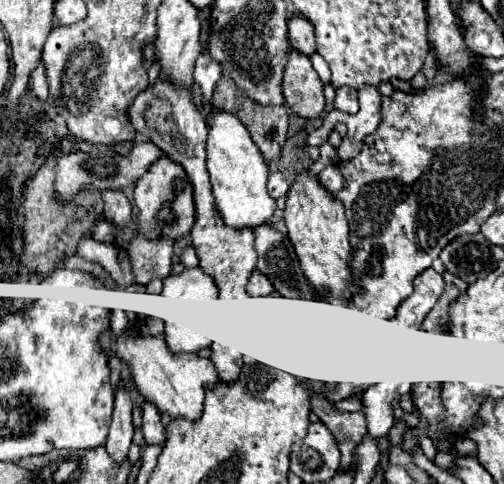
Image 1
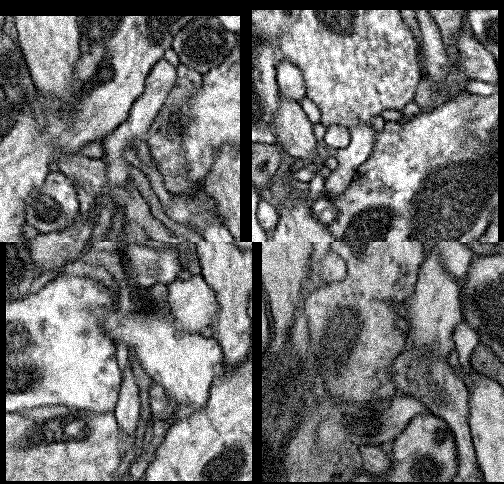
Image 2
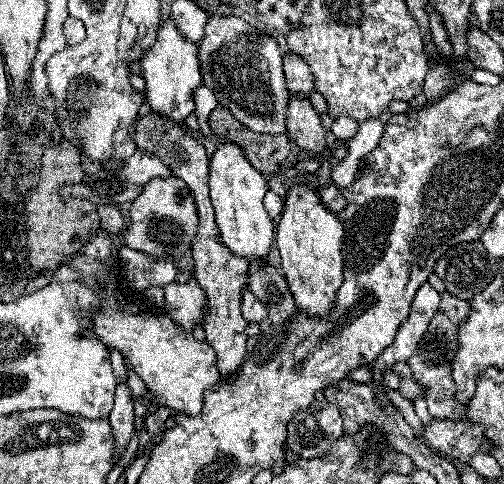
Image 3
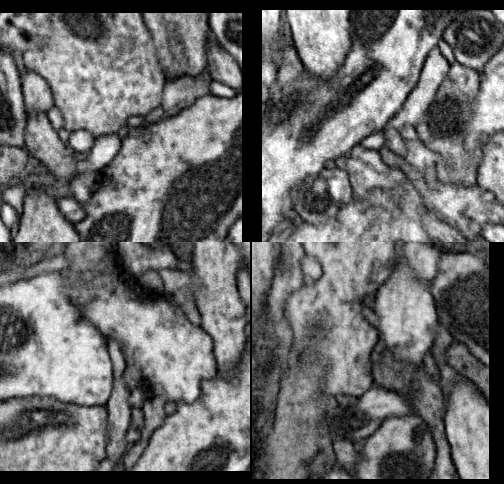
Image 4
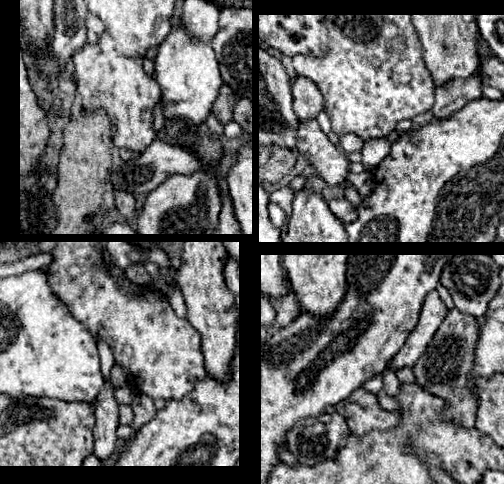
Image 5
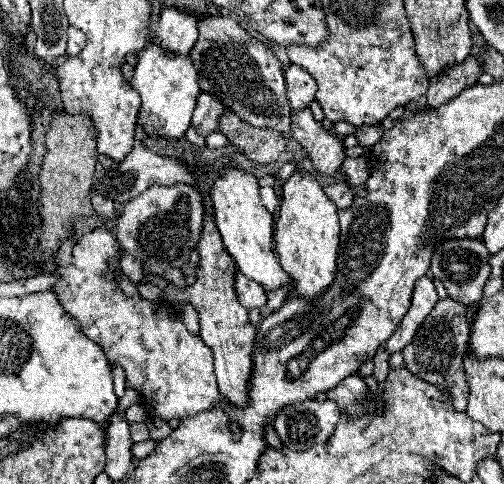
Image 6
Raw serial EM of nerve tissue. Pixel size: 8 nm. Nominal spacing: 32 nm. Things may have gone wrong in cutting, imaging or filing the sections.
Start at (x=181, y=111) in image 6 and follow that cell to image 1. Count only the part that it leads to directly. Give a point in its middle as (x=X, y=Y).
(x=178, y=44)

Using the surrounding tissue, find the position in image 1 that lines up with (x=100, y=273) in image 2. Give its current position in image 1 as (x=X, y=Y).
(x=96, y=270)

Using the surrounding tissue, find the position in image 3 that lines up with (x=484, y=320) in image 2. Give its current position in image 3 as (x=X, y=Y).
(x=223, y=81)

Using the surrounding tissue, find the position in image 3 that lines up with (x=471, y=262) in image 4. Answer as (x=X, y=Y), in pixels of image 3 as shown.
(x=235, y=26)

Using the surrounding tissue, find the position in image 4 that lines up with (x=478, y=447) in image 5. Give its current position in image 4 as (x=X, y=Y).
(x=480, y=202)

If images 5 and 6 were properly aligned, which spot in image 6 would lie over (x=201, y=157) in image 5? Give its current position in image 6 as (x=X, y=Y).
(x=182, y=166)

